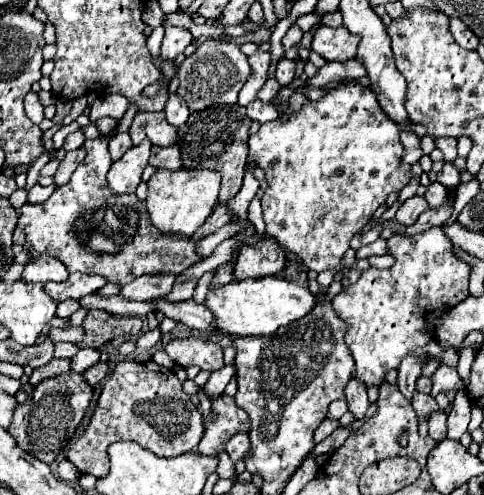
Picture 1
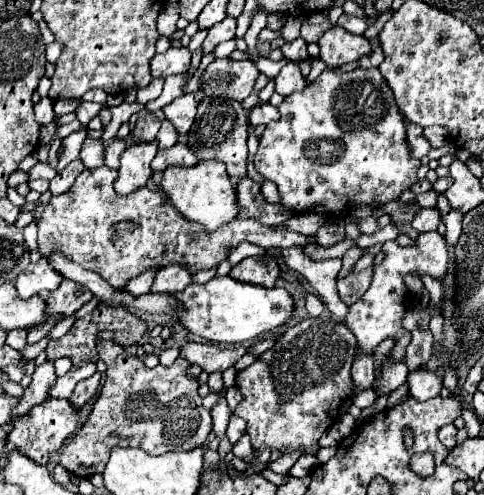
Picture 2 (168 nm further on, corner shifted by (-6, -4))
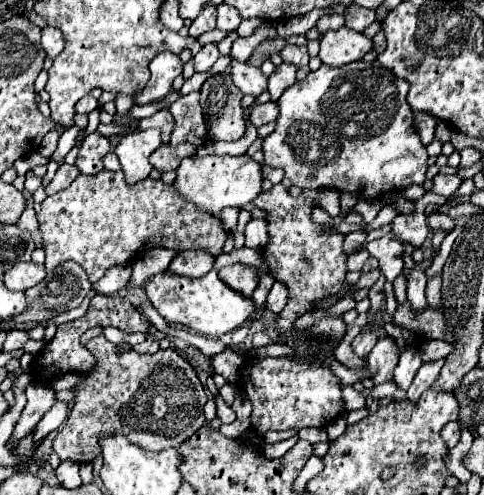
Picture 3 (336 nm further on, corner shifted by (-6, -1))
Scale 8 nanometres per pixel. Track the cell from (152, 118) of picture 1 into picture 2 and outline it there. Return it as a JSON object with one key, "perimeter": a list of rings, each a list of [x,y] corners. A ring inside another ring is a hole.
{"perimeter":[[[156,110],[154,114],[156,114],[156,118],[162,122],[162,126],[160,126],[158,134],[156,134],[158,148],[162,148],[162,150],[164,150],[164,148],[174,146],[174,144],[178,142],[178,132],[176,132],[176,128],[172,126],[172,122],[170,122],[170,120],[166,120],[166,116],[164,116],[164,112],[162,112],[162,110]]]}

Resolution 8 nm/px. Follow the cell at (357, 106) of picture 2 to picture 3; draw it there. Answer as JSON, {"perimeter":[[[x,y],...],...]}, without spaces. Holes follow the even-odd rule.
{"perimeter":[[[356,61],[338,69],[322,65],[318,71],[310,71],[304,81],[296,81],[288,87],[278,99],[280,115],[276,129],[262,143],[264,163],[282,169],[284,177],[300,189],[338,189],[362,199],[380,199],[390,193],[400,193],[412,183],[422,185],[428,169],[428,153],[418,141],[414,113],[406,103],[406,93],[408,83],[394,77],[378,65],[378,61]]]}

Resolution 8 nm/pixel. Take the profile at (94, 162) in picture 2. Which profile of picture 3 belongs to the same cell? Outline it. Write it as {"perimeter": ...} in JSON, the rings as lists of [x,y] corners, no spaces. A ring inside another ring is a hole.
{"perimeter":[[[90,133],[84,143],[82,143],[82,149],[78,153],[78,159],[76,159],[76,167],[80,169],[80,173],[84,175],[96,175],[104,169],[102,165],[102,157],[110,151],[110,141],[100,135],[100,133]]]}

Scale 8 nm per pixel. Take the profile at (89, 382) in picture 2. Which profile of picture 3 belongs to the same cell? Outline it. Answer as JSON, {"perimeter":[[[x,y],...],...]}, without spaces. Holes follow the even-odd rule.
{"perimeter":[[[56,401],[56,403],[50,407],[50,411],[46,411],[44,419],[36,425],[34,441],[38,443],[38,441],[40,441],[40,439],[44,439],[50,431],[58,429],[58,427],[66,421],[68,411],[70,411],[70,403],[66,403],[66,401]]]}

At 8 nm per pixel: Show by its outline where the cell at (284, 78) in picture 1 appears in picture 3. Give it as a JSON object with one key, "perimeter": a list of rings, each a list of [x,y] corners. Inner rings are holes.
{"perimeter":[[[282,63],[280,67],[276,67],[276,71],[268,77],[268,91],[272,101],[278,101],[278,97],[284,93],[284,89],[288,89],[290,85],[296,83],[296,67],[290,63]]]}

